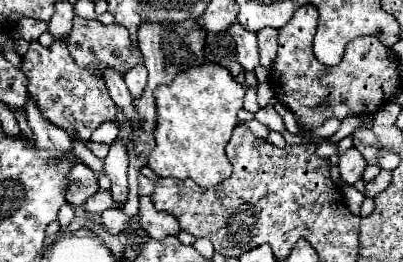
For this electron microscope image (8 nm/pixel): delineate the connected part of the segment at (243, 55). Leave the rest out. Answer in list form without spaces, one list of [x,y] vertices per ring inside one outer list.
[[[233,23],[229,27],[229,33],[233,35],[237,43],[237,59],[243,65],[245,71],[255,71],[259,65],[259,47],[257,47],[257,35],[243,29],[239,23]]]

